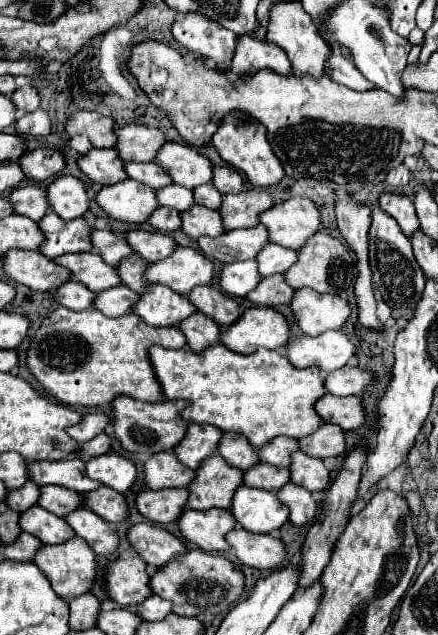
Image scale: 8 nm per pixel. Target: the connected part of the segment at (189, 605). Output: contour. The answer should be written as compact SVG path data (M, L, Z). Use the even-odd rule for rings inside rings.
M191 549L183 557L169 561L151 577L151 589L155 595L169 599L175 605L175 613L183 617L197 617L201 613L227 613L237 605L241 593L245 591L245 575L235 569L235 565L219 555L205 553L201 549Z

